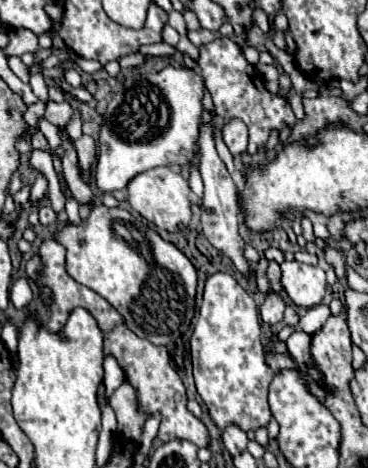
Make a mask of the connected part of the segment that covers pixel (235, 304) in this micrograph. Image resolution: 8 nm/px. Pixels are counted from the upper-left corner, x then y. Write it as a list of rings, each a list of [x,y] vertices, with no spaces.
[[[219,271],[207,279],[199,319],[189,343],[197,393],[219,431],[229,425],[235,425],[245,433],[267,427],[271,419],[267,387],[275,373],[265,361],[257,305],[229,273]]]

